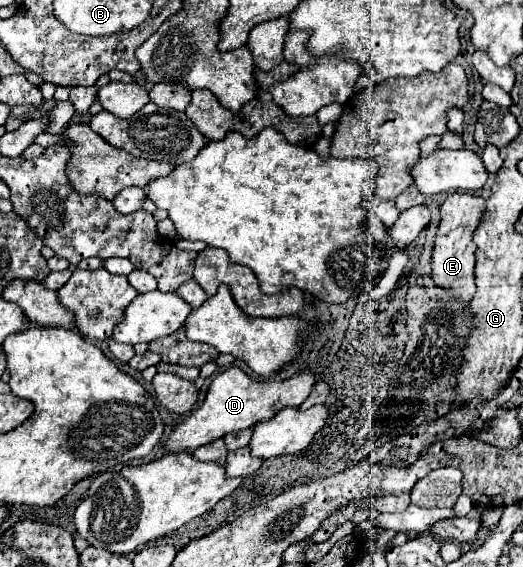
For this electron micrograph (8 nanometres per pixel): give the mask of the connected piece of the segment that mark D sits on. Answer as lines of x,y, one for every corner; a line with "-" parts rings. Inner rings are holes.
230,367
212,381
204,403
172,429
164,443
164,453
192,453
194,449
208,445
228,433
250,429
260,421
268,421
284,407
300,407
310,395
314,383
316,377
312,371
294,375
286,381
252,381
252,377
248,377
242,369

